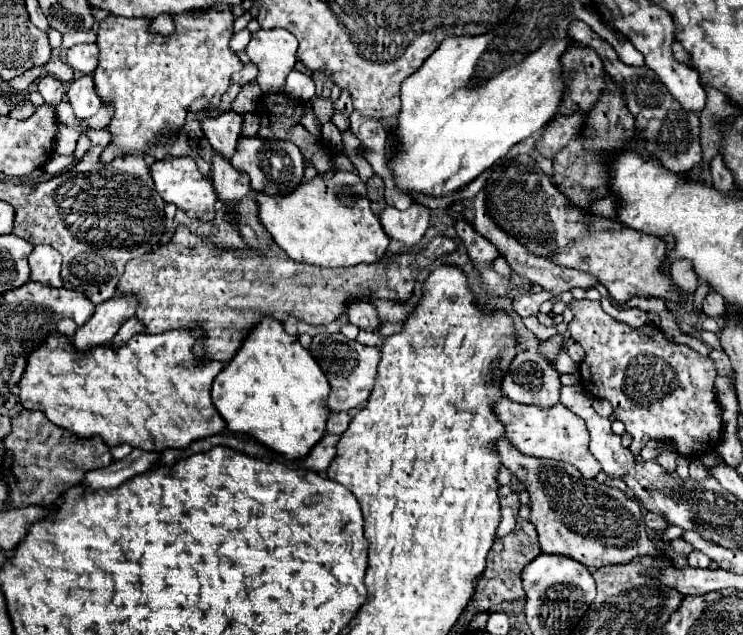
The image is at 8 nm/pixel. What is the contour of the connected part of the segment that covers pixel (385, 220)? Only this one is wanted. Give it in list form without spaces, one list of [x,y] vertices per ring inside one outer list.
[[[388,205],[380,213],[380,223],[384,227],[384,233],[406,247],[414,247],[420,243],[420,239],[428,229],[428,221],[430,215],[422,205],[412,205],[404,211]]]

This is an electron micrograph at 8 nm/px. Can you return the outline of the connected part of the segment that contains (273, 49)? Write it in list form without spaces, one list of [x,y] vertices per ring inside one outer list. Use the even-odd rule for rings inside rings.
[[[260,29],[252,33],[246,53],[258,65],[256,83],[264,93],[280,93],[296,63],[296,37],[286,29]]]

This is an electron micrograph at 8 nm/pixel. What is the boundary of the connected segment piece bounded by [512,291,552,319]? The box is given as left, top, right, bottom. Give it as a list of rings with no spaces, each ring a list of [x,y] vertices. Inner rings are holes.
[[[546,291],[532,293],[532,295],[514,295],[512,297],[512,309],[514,309],[514,313],[518,313],[524,319],[530,315],[538,315],[540,305],[548,299],[552,299],[552,295]]]

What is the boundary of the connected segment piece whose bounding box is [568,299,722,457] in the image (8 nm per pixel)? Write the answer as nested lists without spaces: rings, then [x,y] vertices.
[[[574,299],[570,309],[574,313],[574,319],[568,323],[570,337],[586,351],[580,363],[580,381],[594,397],[612,403],[612,417],[626,425],[626,431],[632,435],[630,451],[636,457],[652,439],[672,441],[684,457],[696,457],[706,447],[720,443],[722,411],[714,393],[716,365],[710,357],[668,341],[652,325],[630,329],[614,321],[604,313],[600,301]]]

